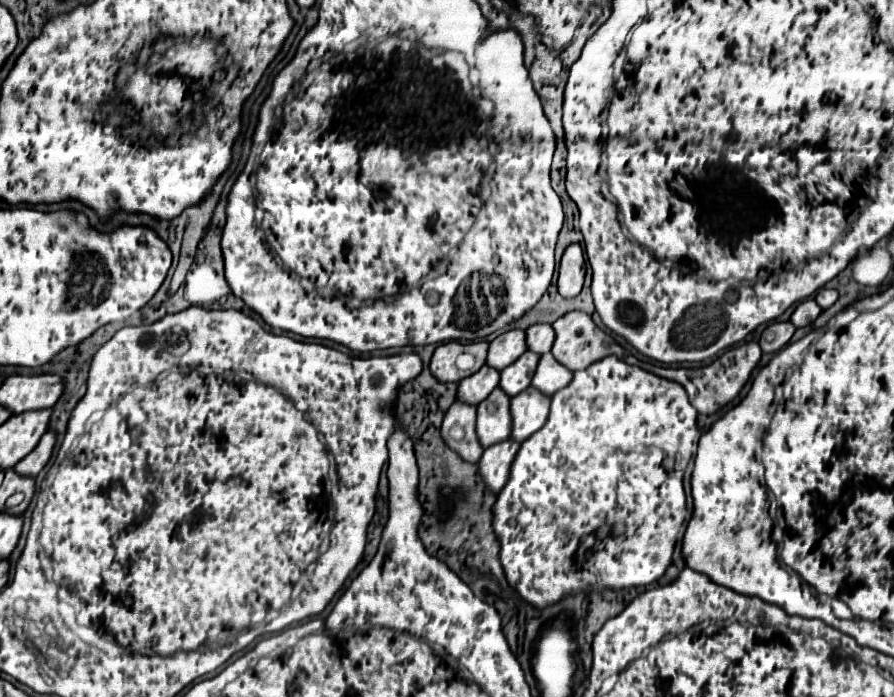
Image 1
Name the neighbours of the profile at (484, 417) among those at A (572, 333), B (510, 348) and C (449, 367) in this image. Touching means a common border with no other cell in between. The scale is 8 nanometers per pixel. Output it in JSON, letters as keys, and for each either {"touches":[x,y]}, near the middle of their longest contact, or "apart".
{"A":"apart","B":"apart","C":"apart"}

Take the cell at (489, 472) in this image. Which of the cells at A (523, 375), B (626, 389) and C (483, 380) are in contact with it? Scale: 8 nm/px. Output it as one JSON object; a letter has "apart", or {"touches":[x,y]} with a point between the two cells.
{"A":"apart","B":{"touches":[510,467]},"C":"apart"}

